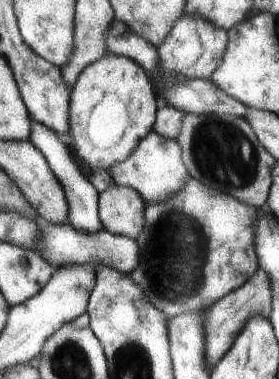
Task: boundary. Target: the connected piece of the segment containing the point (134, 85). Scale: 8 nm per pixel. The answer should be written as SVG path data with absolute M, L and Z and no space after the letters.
M106 54L98 59L80 75L79 82L73 88L71 104L71 135L73 151L79 161L89 166L92 172L109 170L115 165L124 163L144 140L144 136L152 130L156 114L156 98L152 84L137 62L125 56Z

